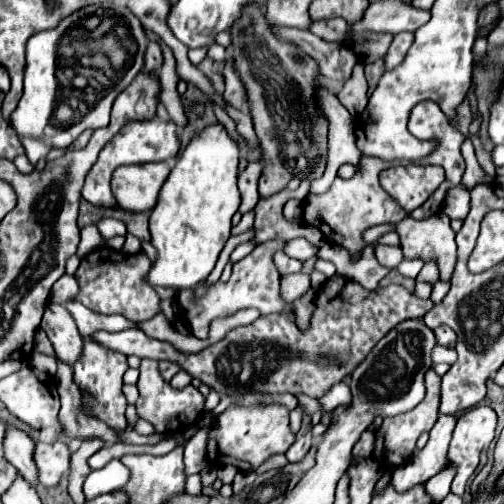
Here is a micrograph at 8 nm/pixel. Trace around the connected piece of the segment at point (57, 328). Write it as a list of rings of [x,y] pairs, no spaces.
[[[47,306],[45,308],[45,314],[43,314],[43,322],[41,322],[41,328],[47,332],[47,338],[55,350],[55,356],[65,362],[65,364],[75,364],[79,358],[81,358],[81,352],[83,352],[83,336],[79,334],[71,314],[65,310],[65,306]]]

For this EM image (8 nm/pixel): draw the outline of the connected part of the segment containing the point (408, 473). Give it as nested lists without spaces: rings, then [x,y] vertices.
[[[439,414],[437,424],[433,426],[429,434],[429,442],[423,450],[419,450],[413,460],[405,462],[403,466],[395,468],[391,486],[397,492],[407,492],[407,488],[413,488],[417,484],[427,482],[431,476],[441,472],[447,466],[447,448],[453,434],[453,428],[457,424],[455,414]]]

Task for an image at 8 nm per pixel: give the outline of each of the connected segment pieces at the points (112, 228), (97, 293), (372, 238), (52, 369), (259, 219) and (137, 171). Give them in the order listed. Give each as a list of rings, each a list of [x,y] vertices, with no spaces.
[[[112,217],[101,218],[95,226],[97,226],[99,234],[103,236],[103,240],[109,240],[109,238],[115,236],[125,236],[127,234],[125,224],[121,220]]]
[[[109,246],[97,248],[81,258],[81,266],[75,272],[75,278],[79,280],[79,288],[81,288],[77,300],[93,312],[104,315],[123,312],[127,320],[149,320],[157,314],[159,300],[161,300],[159,294],[149,284],[143,282],[149,268],[151,268],[151,262],[143,252],[125,254]]]
[[[387,223],[367,229],[363,234],[363,239],[367,245],[374,244],[377,239],[387,232],[394,231],[394,224]]]
[[[33,351],[31,356],[31,366],[35,369],[54,376],[57,371],[57,361],[55,357]]]
[[[273,194],[269,198],[259,198],[255,206],[255,242],[267,242],[275,238],[291,240],[291,238],[307,238],[309,242],[321,246],[323,234],[319,228],[309,226],[305,222],[291,222],[283,216],[283,204],[291,194]]]
[[[147,162],[119,166],[113,172],[113,196],[119,208],[127,212],[149,212],[159,200],[159,190],[167,180],[171,166],[167,162]]]

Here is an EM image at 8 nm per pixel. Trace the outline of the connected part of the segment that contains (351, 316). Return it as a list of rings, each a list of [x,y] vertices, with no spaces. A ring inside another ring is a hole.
[[[335,274],[319,290],[315,306],[311,328],[305,334],[295,326],[291,314],[275,314],[259,318],[249,326],[233,328],[223,340],[201,350],[199,354],[179,354],[171,344],[149,338],[139,328],[121,332],[99,330],[89,338],[125,356],[133,354],[139,358],[177,362],[193,378],[199,378],[219,394],[237,396],[243,392],[303,392],[311,398],[321,398],[333,384],[345,380],[389,330],[403,320],[423,318],[433,308],[433,302],[419,300],[415,294],[397,284],[369,292],[357,282]]]

